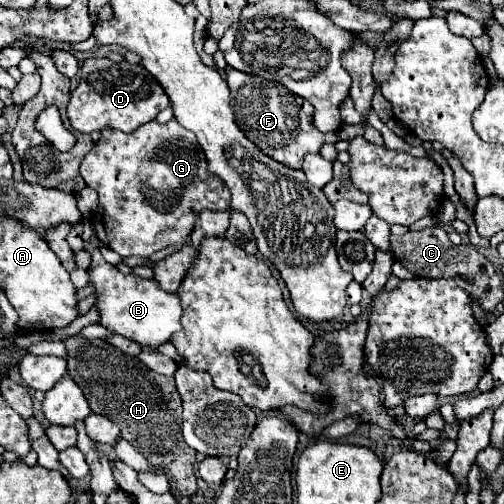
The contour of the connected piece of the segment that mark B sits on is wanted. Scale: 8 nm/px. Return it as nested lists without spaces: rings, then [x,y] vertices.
[[[85,240],[83,250],[91,256],[87,268],[89,286],[95,288],[95,308],[99,310],[99,320],[103,328],[135,340],[141,346],[159,346],[169,342],[175,332],[181,330],[181,306],[177,294],[167,294],[151,278],[139,278],[133,274],[121,274],[115,266],[107,264],[93,242]]]

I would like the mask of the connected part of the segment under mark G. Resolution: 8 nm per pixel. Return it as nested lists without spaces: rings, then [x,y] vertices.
[[[175,118],[167,124],[147,122],[135,132],[103,130],[93,150],[81,162],[81,176],[85,184],[99,194],[99,208],[91,220],[97,238],[121,256],[143,256],[159,252],[165,246],[185,242],[193,232],[193,222],[201,210],[227,210],[231,194],[217,178],[207,170],[205,154],[197,144],[195,134],[185,130]]]

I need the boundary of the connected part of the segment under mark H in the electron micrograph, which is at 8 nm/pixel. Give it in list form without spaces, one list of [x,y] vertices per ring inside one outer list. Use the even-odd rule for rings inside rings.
[[[71,336],[67,346],[67,372],[83,390],[91,410],[117,422],[121,436],[129,440],[145,460],[163,468],[175,498],[189,498],[197,494],[195,478],[195,450],[191,450],[181,436],[181,398],[175,388],[173,376],[163,376],[147,368],[137,356],[123,354],[119,348],[105,340],[85,340]]]

